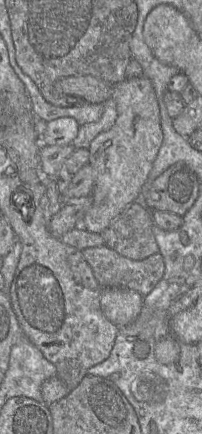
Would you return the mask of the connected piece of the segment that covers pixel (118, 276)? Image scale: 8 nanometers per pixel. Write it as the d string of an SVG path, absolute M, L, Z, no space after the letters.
M105 245L81 252L102 288L134 290L145 297L164 275L165 262L159 252L140 261L126 258Z

